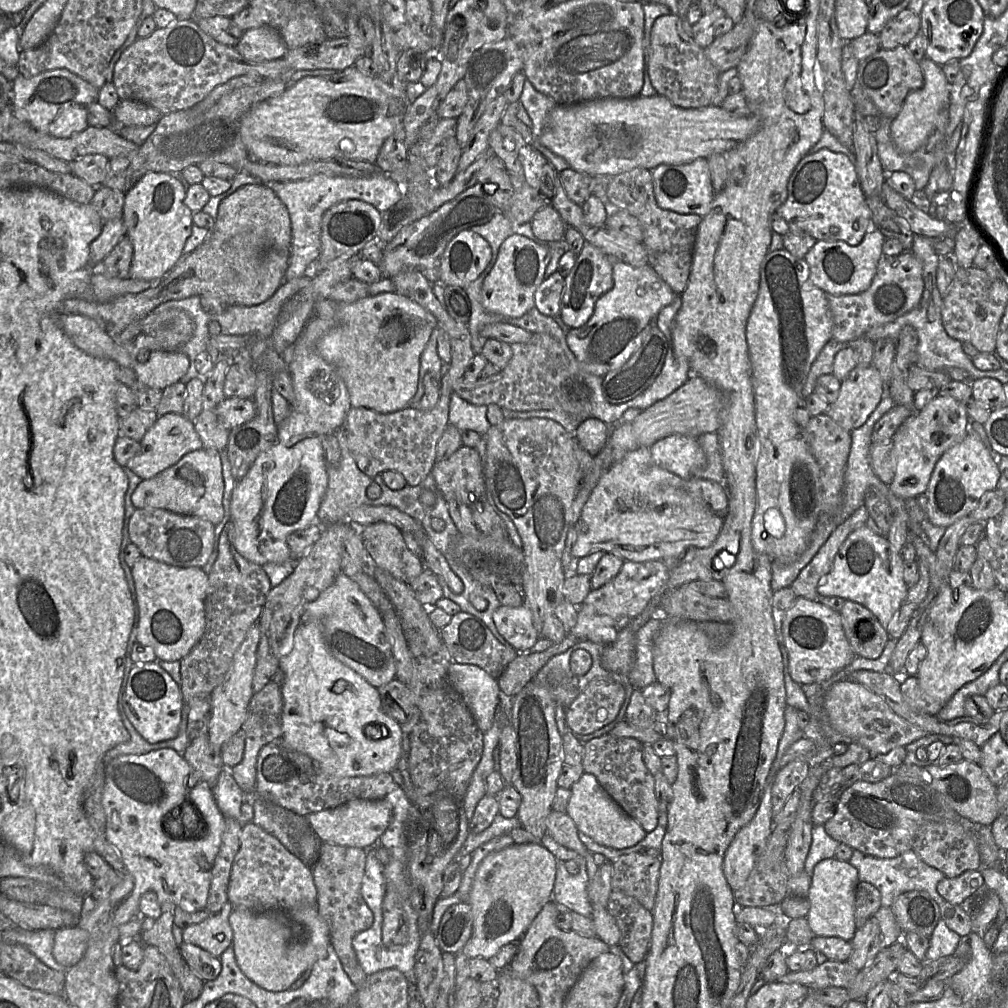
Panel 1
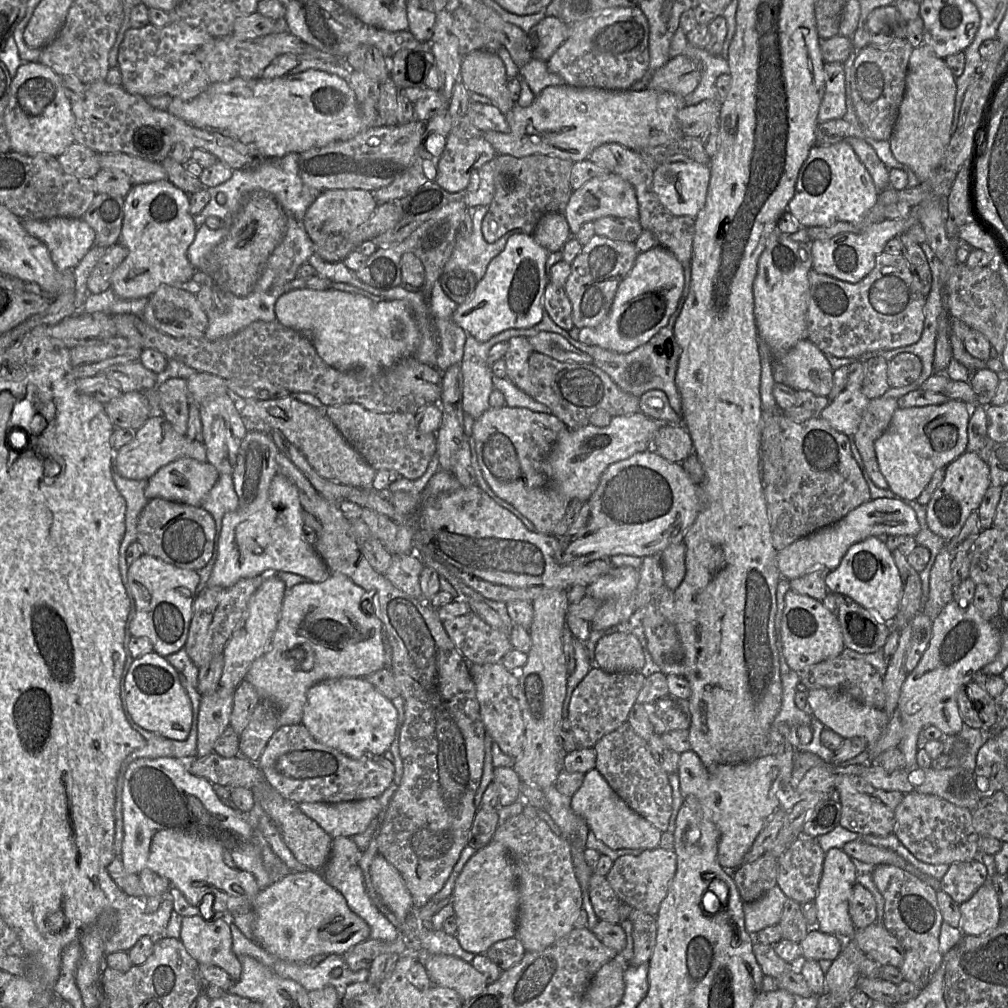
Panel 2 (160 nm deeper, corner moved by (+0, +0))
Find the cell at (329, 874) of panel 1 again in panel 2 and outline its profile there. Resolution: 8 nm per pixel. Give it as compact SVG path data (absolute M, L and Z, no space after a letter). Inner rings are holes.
M336 837L332 840L331 852L321 875L329 885L337 885L341 876L352 866L358 865L362 851L349 837Z

